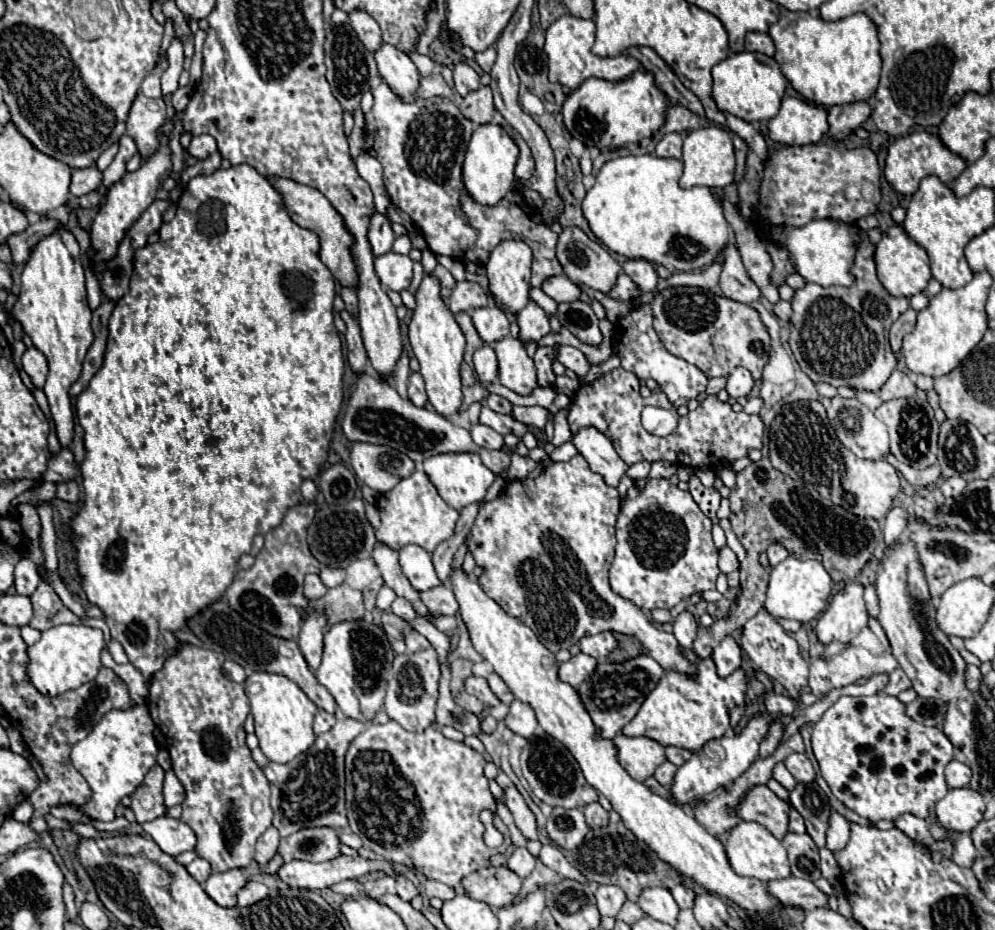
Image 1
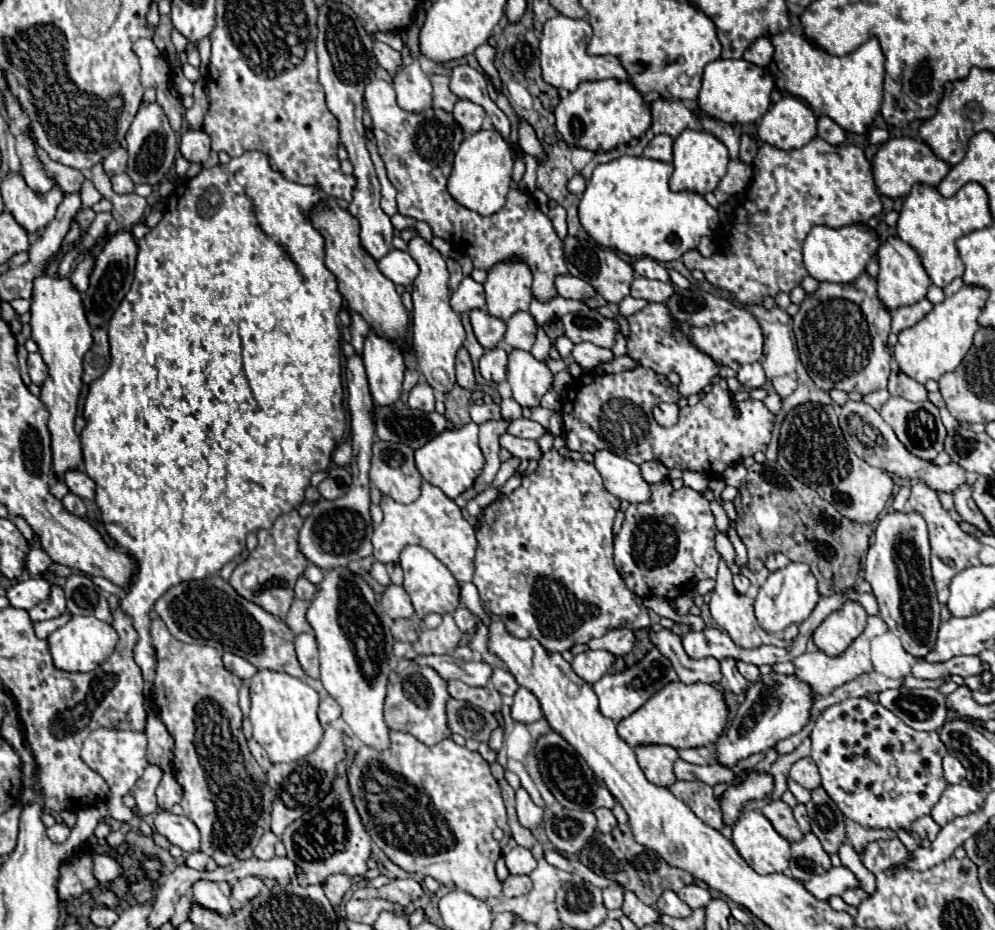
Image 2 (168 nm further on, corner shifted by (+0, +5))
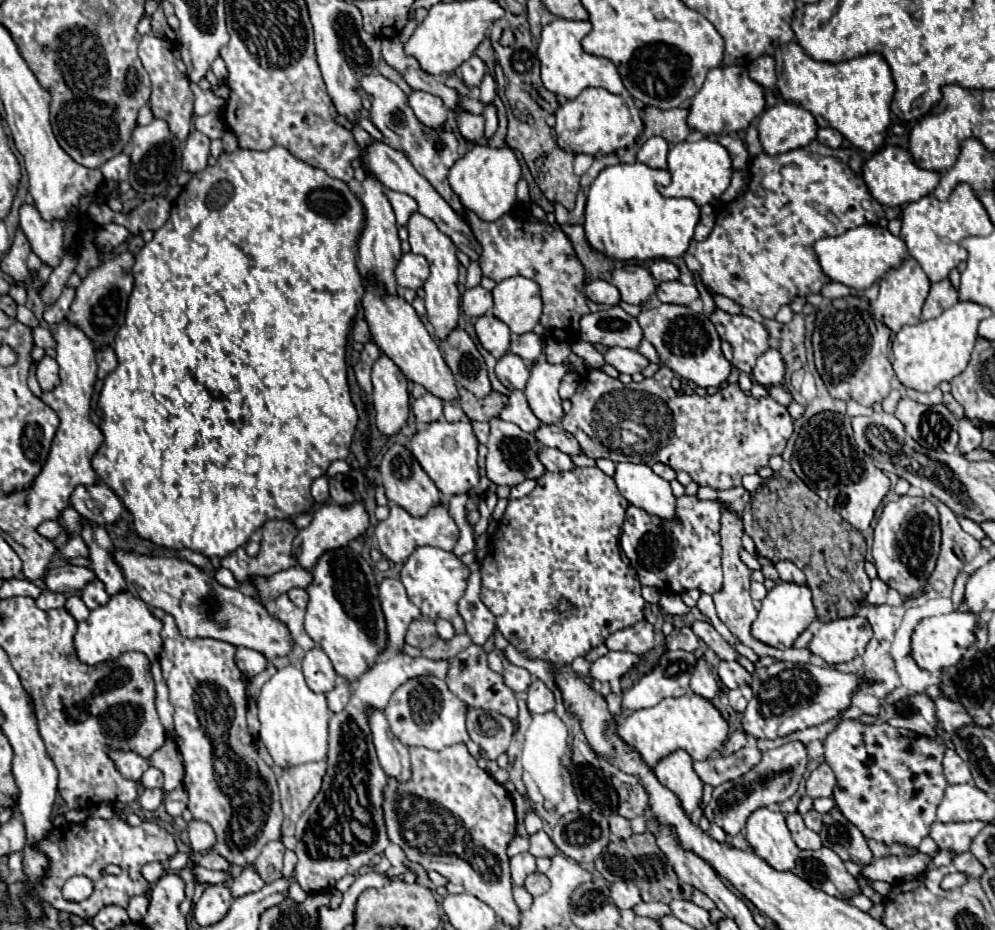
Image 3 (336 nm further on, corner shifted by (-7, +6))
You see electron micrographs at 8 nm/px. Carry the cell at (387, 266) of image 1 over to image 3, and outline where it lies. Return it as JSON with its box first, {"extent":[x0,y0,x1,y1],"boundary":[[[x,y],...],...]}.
{"extent":[396,252,430,290],"boundary":[[[414,252],[402,254],[402,258],[396,266],[396,282],[402,288],[412,288],[412,290],[422,288],[428,274],[430,274],[430,270],[428,270],[426,258],[422,258],[420,254],[414,254]]]}

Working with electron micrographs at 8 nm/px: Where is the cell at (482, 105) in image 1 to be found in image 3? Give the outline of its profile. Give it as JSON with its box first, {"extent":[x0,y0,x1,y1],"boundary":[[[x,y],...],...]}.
{"extent":[456,112,484,144],"boundary":[[[460,112],[456,122],[458,122],[458,130],[466,142],[472,142],[472,144],[482,142],[482,138],[484,138],[484,118],[482,116],[474,116],[470,112]]]}

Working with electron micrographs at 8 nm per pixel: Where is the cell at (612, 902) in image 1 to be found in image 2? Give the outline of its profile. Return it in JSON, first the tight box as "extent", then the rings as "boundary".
{"extent":[603,883,623,909],"boundary":[[[617,883],[611,887],[603,889],[603,903],[607,909],[619,909],[623,903],[623,887],[619,887]]]}

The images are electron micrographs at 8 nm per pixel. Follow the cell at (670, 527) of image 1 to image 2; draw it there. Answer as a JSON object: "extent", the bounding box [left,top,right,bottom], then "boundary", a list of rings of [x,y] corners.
{"extent":[615,479,719,597],"boundary":[[[665,479],[651,485],[651,501],[631,503],[625,511],[625,521],[615,537],[615,567],[625,585],[639,597],[667,597],[689,593],[701,579],[715,579],[719,553],[715,551],[715,517],[709,501],[689,489],[679,491]]]}

